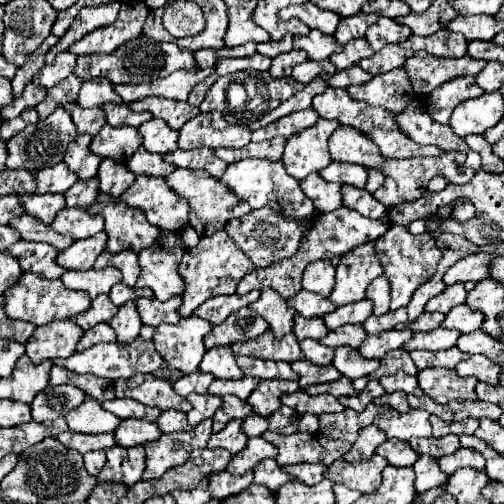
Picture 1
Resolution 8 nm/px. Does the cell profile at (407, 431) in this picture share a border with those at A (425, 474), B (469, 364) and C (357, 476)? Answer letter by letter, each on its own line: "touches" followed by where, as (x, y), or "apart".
A: apart
B: apart
C: apart

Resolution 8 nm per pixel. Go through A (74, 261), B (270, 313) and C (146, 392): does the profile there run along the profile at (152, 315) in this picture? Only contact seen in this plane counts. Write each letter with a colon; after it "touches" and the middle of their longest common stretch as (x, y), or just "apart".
A: apart
B: apart
C: apart

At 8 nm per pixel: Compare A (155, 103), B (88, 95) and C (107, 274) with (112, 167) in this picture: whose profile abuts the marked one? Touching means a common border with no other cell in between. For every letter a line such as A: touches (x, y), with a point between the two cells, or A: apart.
A: apart
B: apart
C: apart

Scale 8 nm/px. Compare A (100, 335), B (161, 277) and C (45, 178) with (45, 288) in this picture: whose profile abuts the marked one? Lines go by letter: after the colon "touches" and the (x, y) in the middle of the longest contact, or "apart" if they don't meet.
A: apart
B: apart
C: apart

